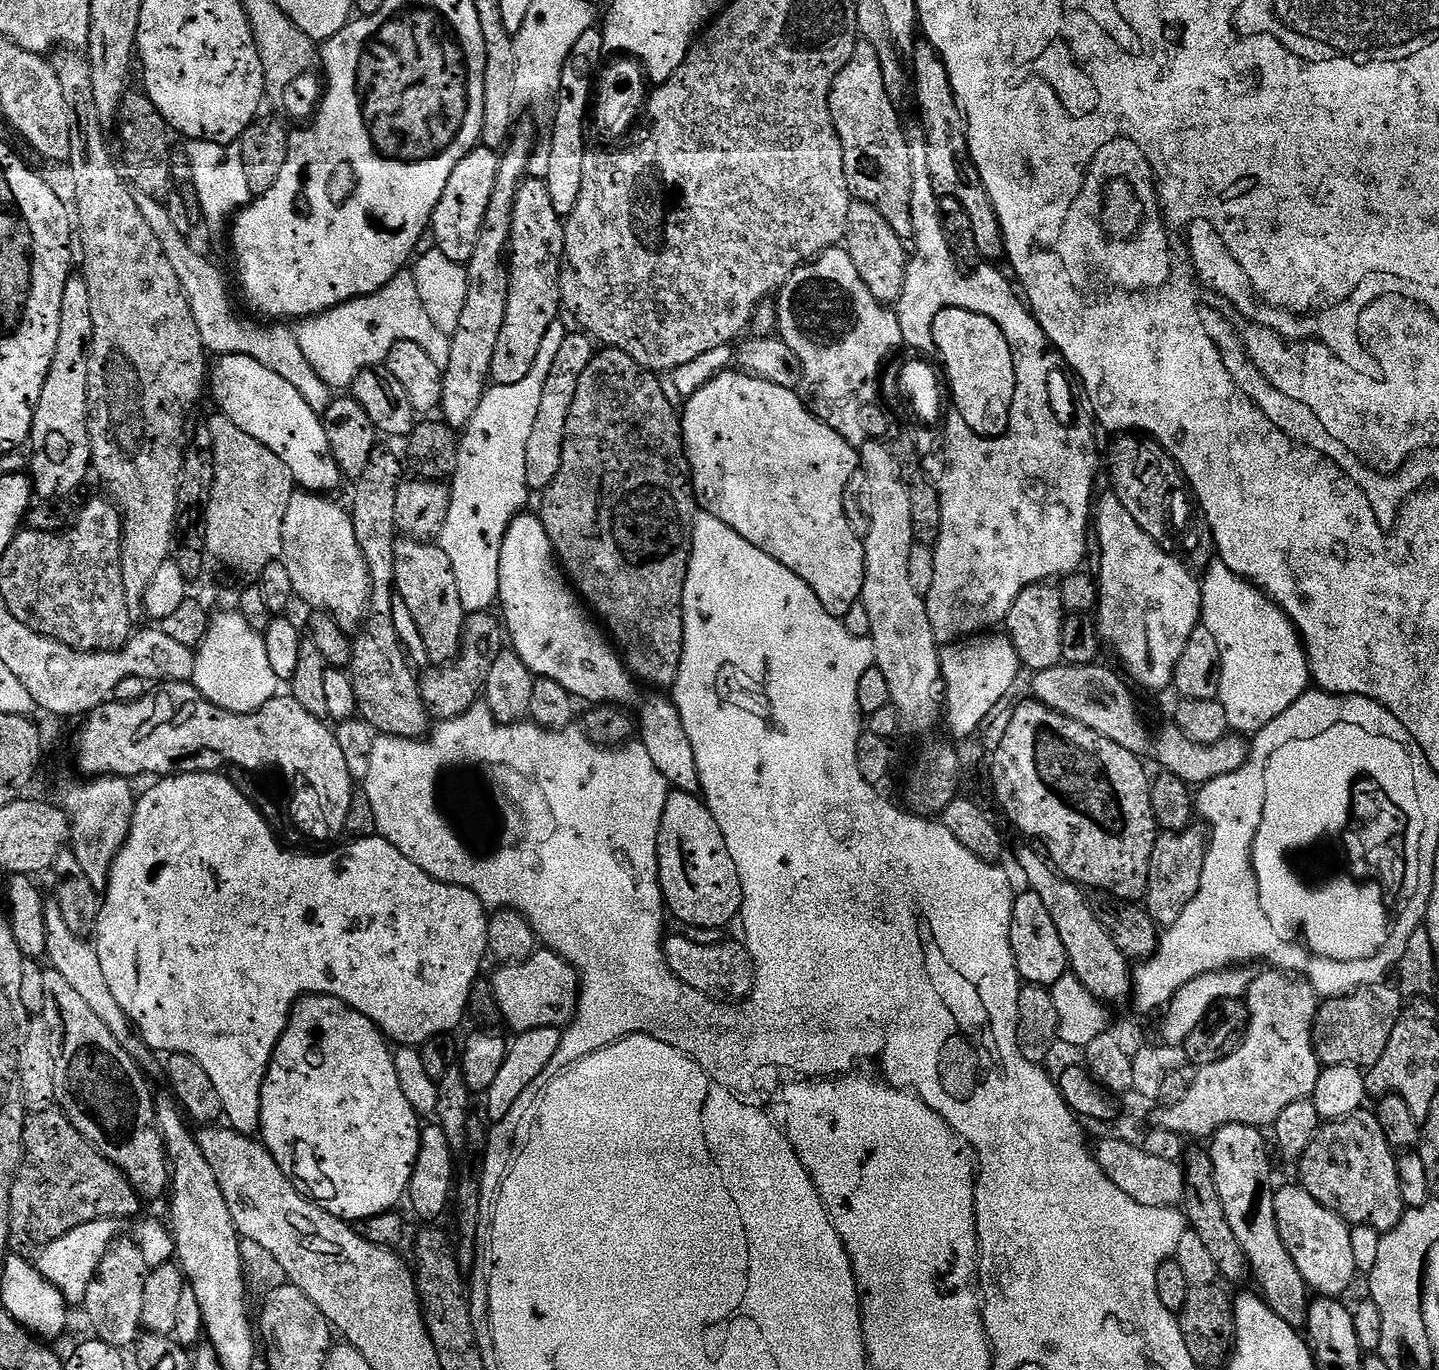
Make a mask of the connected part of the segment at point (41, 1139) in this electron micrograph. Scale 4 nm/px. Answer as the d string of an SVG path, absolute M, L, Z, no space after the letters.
M59 1110L34 1112L24 1117L24 1161L16 1175L10 1194L10 1238L11 1251L16 1254L36 1254L50 1242L70 1234L78 1226L95 1220L123 1222L127 1216L141 1215L142 1197L127 1176L106 1159Z

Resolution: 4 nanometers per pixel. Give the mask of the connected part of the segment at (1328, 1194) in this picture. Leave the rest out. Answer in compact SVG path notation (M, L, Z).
M1363 1108L1344 1119L1321 1123L1298 1162L1298 1183L1307 1190L1310 1198L1343 1217L1345 1224L1372 1228L1383 1234L1394 1230L1406 1211L1399 1186L1397 1159L1390 1142L1386 1142L1386 1134L1382 1134L1382 1126L1378 1126L1375 1113Z

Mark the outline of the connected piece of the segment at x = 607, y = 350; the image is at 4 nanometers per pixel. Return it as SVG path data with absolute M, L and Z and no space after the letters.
M604 346L593 355L590 366L586 366L586 370L582 370L582 378L578 378L578 390L574 390L574 402L566 418L562 466L558 466L558 474L554 482L550 482L550 486L543 489L541 496L544 497L540 500L538 515L542 526L546 526L546 534L550 536L552 549L557 554L558 563L564 575L568 577L573 589L582 597L583 603L599 617L603 627L610 633L624 661L625 668L641 685L653 684L656 687L653 689L668 690L676 680L678 666L682 662L684 591L686 590L688 563L692 557L692 527L696 521L698 505L696 491L692 488L692 474L688 471L688 457L684 454L684 438L680 431L681 417L678 415L677 405L675 408L668 401L669 393L666 388L666 393L664 393L660 380L661 377L657 373L646 370L638 362L634 362L630 354L617 348Z

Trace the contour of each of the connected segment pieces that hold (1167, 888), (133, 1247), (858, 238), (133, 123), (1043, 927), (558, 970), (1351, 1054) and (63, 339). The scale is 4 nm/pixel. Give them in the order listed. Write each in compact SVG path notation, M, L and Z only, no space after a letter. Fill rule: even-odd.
M1191 826L1180 832L1164 832L1156 837L1154 854L1150 858L1146 907L1157 926L1178 922L1178 918L1182 918L1182 910L1186 910L1198 894L1204 856L1208 853L1208 836L1205 829L1200 828Z
M117 1239L102 1258L82 1305L83 1311L88 1311L88 1320L96 1331L93 1332L95 1339L121 1350L131 1349L136 1344L142 1332L142 1294L146 1291L149 1271L146 1258L142 1258L142 1250L135 1239Z
M853 200L848 215L848 234L846 237L846 250L854 262L854 267L858 269L858 274L862 274L862 282L866 282L866 290L878 298L878 302L885 306L895 306L900 303L900 295L906 286L906 274L908 273L908 262L910 259L909 249L898 234L870 206L861 200Z
M129 90L125 92L118 113L119 128L120 148L124 151L122 172L127 183L136 192L152 196L155 200L167 201L169 192L174 188L171 170L174 136L167 122L162 118L158 106L154 106L154 102L150 102L150 98L143 91Z
M1024 890L1021 896L1019 893L1019 895L1013 899L1012 921L1010 922L1010 946L1014 954L1017 977L1019 977L1025 985L1039 984L1050 986L1054 982L1058 982L1058 978L1062 978L1069 971L1066 946L1062 946L1062 938L1058 935L1058 930L1050 918L1050 914L1047 912L1042 898L1038 898L1038 894L1034 894L1030 890Z
M537 950L526 962L521 964L506 964L495 969L497 972L490 976L492 997L496 999L496 1008L500 1011L500 1020L513 1028L513 1033L519 1034L539 1027L554 1027L563 1029L571 1024L576 1014L576 1004L580 1000L580 977L565 960L547 950Z
M1388 982L1365 984L1335 998L1328 998L1316 1009L1316 1021L1312 1027L1312 1045L1316 1056L1324 1066L1354 1064L1371 1066L1382 1058L1386 1042L1398 1022L1402 1011L1399 987L1392 988Z
M73 274L69 276L66 282L66 290L62 290L62 314L58 322L58 350L54 350L54 362L50 366L50 374L46 378L46 386L42 386L42 398L38 398L38 406L34 414L34 422L32 423L32 435L30 437L30 445L32 444L32 472L30 471L30 479L35 495L40 498L68 498L80 488L80 483L87 476L90 476L92 468L92 447L90 446L90 438L88 437L88 349L92 347L92 335L94 334L94 318L90 318L90 286L84 280L83 275Z

